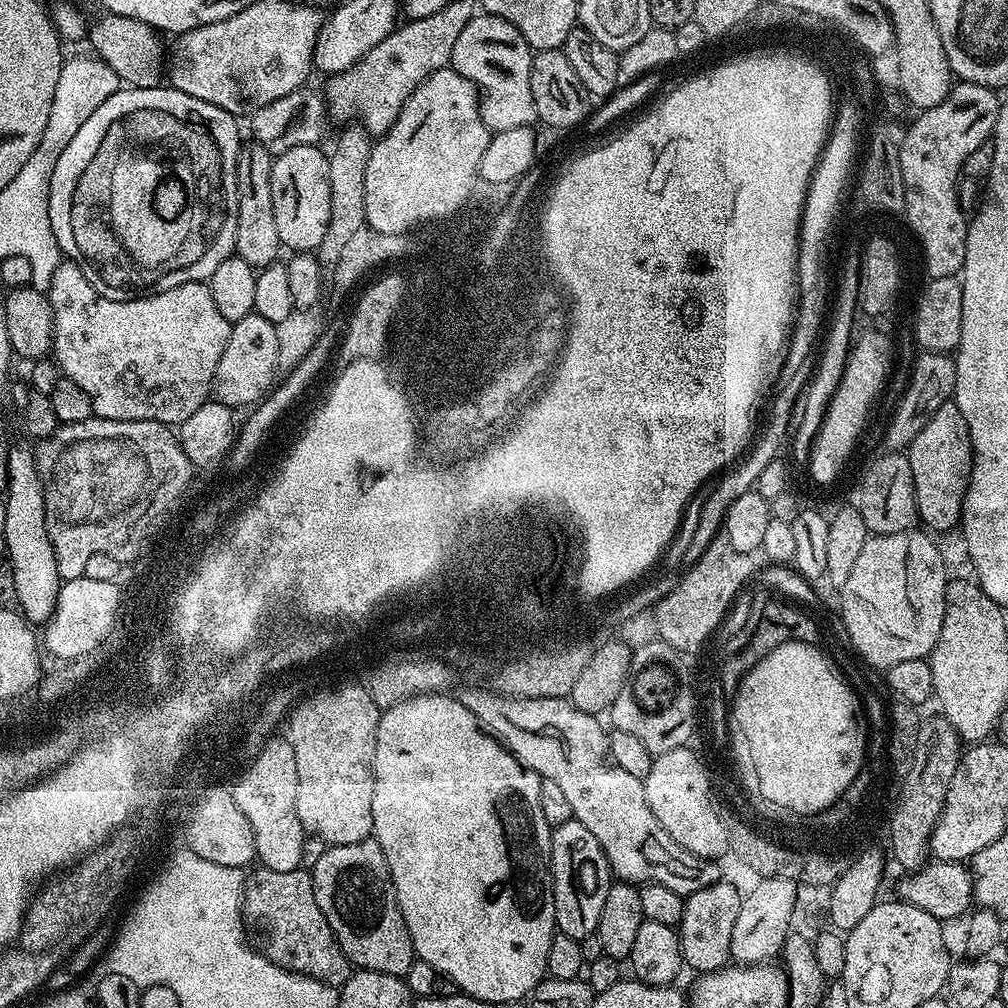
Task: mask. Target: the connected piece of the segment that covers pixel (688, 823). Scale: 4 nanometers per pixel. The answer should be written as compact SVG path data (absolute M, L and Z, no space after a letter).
M691 747L659 753L650 766L650 774L646 774L643 781L646 802L650 802L654 818L662 822L662 830L666 830L666 834L670 834L678 846L707 860L719 861L720 856L729 855L726 826L714 799L708 769L705 761Z

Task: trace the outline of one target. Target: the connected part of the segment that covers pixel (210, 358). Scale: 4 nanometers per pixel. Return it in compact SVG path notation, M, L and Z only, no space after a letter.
M61 262L54 270L54 278L50 278L50 286L46 289L50 310L52 311L52 345L51 355L54 357L56 367L63 375L70 377L86 394L90 394L93 413L102 420L156 420L159 424L178 426L194 414L202 405L209 403L212 391L214 370L218 366L218 358L222 358L222 350L232 333L232 324L214 306L214 298L210 294L207 283L195 280L186 282L182 286L174 286L165 292L154 292L147 296L140 296L136 300L111 300L94 290L90 282L86 282L86 274L77 264Z

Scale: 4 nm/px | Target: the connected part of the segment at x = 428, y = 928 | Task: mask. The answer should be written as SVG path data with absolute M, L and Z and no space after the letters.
M429 694L412 696L408 700L399 701L393 708L385 708L380 713L380 721L378 722L378 730L376 731L376 753L374 754L374 771L376 774L376 785L374 786L374 826L372 827L374 839L379 842L384 851L384 857L388 863L388 869L392 875L392 881L396 887L396 897L398 898L398 906L402 910L402 918L406 922L406 930L412 939L412 951L419 959L430 962L430 966L434 966L434 970L438 970L442 975L451 980L453 985L463 995L472 996L476 1000L482 1002L490 1002L494 1006L500 1004L508 1004L511 1000L523 1001L534 990L534 986L538 986L541 980L545 979L548 967L546 966L546 958L550 950L550 942L552 937L557 935L556 927L556 911L554 910L554 894L553 894L553 878L552 878L552 825L546 822L546 814L542 814L542 790L540 789L540 781L542 777L534 770L524 767L517 762L515 756L496 739L495 736L489 734L482 727L479 720L474 718L474 714L470 714L470 710L466 710L466 706L462 706L462 702L455 695L449 694Z

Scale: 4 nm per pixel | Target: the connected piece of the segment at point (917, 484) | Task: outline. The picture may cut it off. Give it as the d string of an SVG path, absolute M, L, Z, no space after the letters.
M955 402L938 406L930 422L922 426L914 442L908 445L906 455L910 462L919 523L933 533L948 532L955 524L957 527L964 514L964 499L972 473L972 439L966 418L962 418L962 410L958 410Z

